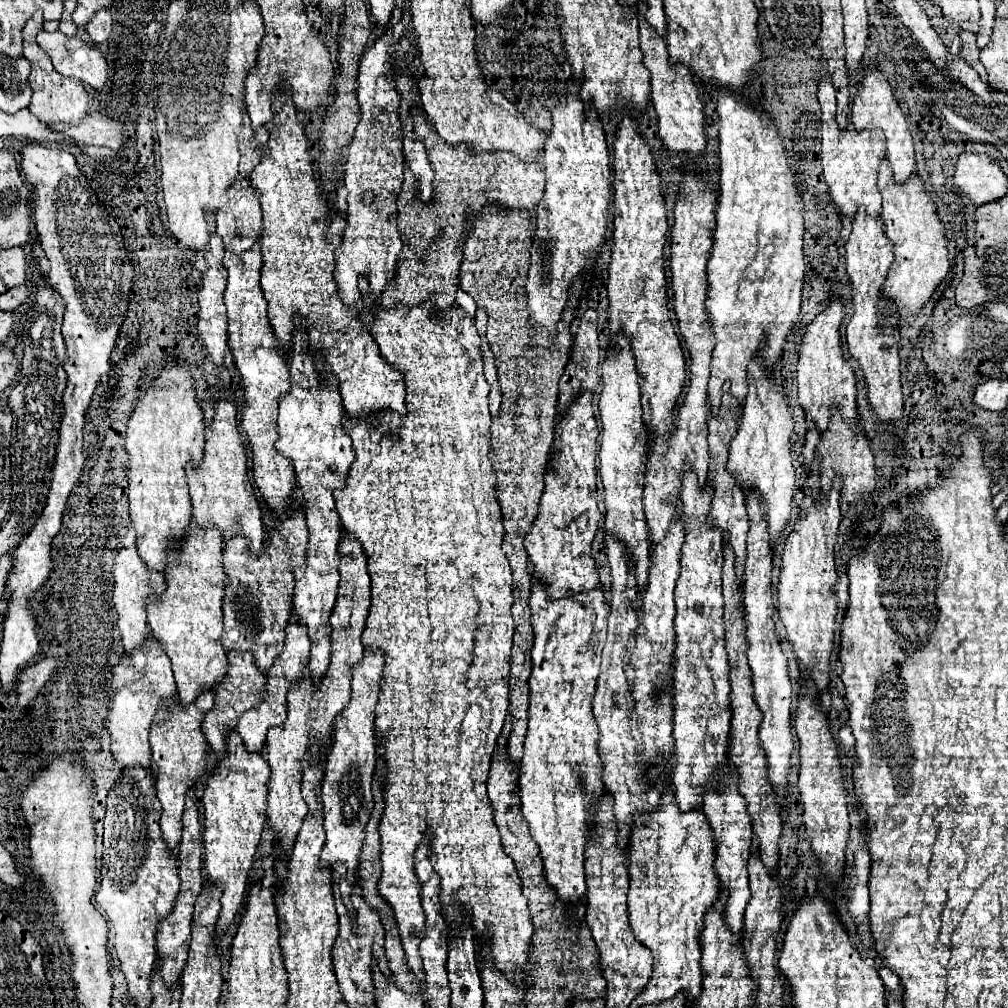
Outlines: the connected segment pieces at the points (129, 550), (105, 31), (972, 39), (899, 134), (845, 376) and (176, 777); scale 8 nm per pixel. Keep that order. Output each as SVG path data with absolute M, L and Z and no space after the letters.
M130 544L122 548L116 556L116 564L112 568L114 576L114 590L112 590L112 602L118 612L118 630L120 630L120 646L128 652L134 646L144 644L148 636L148 622L146 622L146 596L160 594L164 590L164 576L162 572L148 570L144 560L138 556L136 544Z
M98 10L90 18L90 24L86 24L86 32L92 38L92 42L104 42L110 36L110 12Z
M960 32L960 38L962 38L962 50L960 50L960 56L966 60L966 64L968 66L972 66L974 68L982 82L988 82L988 74L986 69L978 60L978 54L980 54L980 48L976 46L976 34L972 34L972 32Z
M878 68L864 72L864 76L860 80L860 86L856 90L856 96L852 100L852 110L850 112L852 112L850 120L852 120L856 130L864 130L868 126L878 126L878 128L884 130L884 134L886 134L886 156L890 160L894 180L896 182L908 180L910 174L914 172L914 166L916 166L916 162L914 162L914 142L912 142L910 130L908 130L906 116L900 110L898 100L894 98L892 86Z
M840 298L832 300L830 306L820 312L808 326L802 338L802 346L798 352L798 366L796 366L796 380L798 380L798 402L812 416L820 430L828 428L828 420L832 416L832 404L840 406L842 416L848 424L854 424L856 418L856 378L852 372L850 362L842 354L840 342L840 326L844 324L846 310Z
M206 690L196 696L194 704L182 708L178 694L174 694L174 708L170 708L170 716L158 716L154 728L150 728L150 746L152 746L152 766L156 772L156 794L162 802L162 818L160 828L166 838L168 848L178 850L178 840L182 834L182 812L184 812L184 796L188 788L196 786L198 778L206 768L206 740L200 728L204 714L214 706L214 692Z

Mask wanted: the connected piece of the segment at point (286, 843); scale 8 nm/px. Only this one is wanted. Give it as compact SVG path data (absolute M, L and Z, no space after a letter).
M342 532L342 540L338 544L340 548L340 584L338 584L338 598L334 612L330 616L332 626L332 656L330 666L322 680L316 684L308 674L302 676L296 684L288 690L288 716L282 726L270 728L266 734L266 760L270 766L270 780L268 780L268 824L272 832L278 834L280 846L284 850L290 850L290 842L298 834L302 820L306 816L306 802L300 794L300 782L302 782L302 758L306 754L306 748L312 742L320 744L322 758L328 754L330 748L330 736L332 736L332 722L334 718L348 706L350 700L350 680L352 680L352 664L362 660L362 628L368 616L370 608L370 576L366 568L366 554L362 552L362 546L350 532Z

